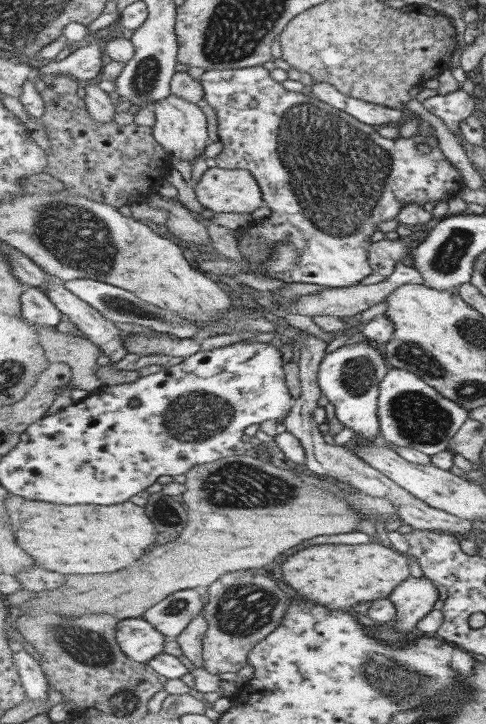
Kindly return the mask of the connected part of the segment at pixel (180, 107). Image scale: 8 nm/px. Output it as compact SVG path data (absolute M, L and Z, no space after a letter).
M171 94L168 98L155 102L152 109L156 119L153 125L154 136L173 157L193 162L196 156L205 153L211 143L208 116L197 103Z

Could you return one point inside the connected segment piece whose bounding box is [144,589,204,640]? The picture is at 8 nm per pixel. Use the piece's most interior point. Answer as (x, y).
(171, 616)

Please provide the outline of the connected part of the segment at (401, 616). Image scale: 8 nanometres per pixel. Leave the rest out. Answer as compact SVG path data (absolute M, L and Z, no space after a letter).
M427 577L405 580L393 590L389 599L397 607L396 627L401 636L411 636L418 629L418 624L435 610L435 602L439 600L439 592L435 584Z

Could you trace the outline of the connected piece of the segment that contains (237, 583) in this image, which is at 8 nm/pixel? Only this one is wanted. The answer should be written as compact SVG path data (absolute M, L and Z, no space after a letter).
M247 570L231 572L205 590L209 596L205 606L209 628L203 639L205 668L213 674L239 672L249 664L249 656L257 644L281 626L291 606L289 594L269 576L249 574Z

